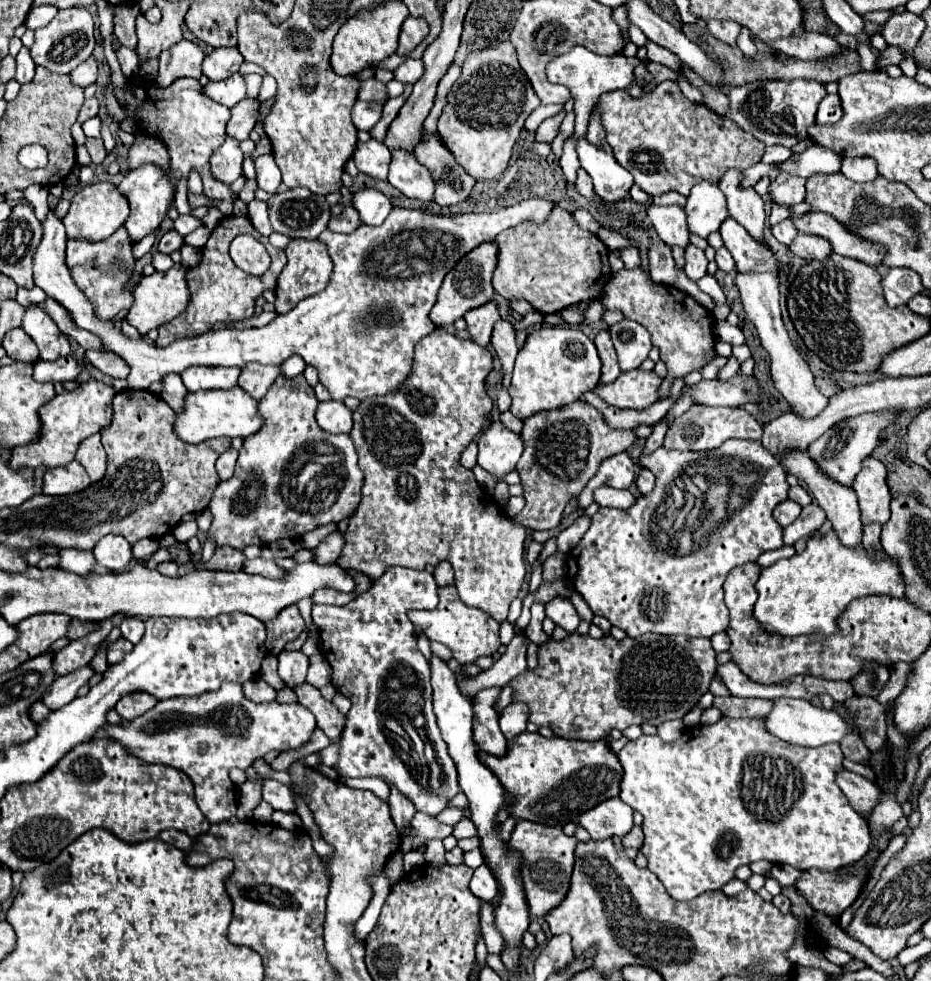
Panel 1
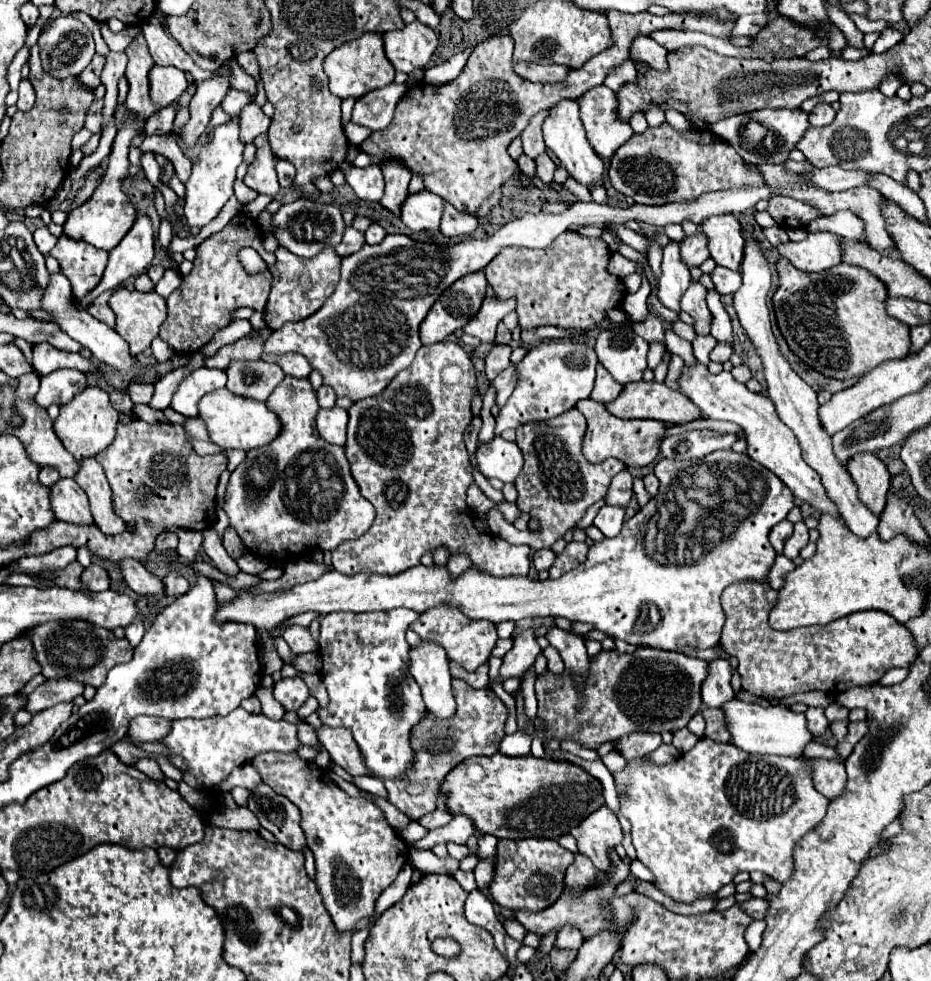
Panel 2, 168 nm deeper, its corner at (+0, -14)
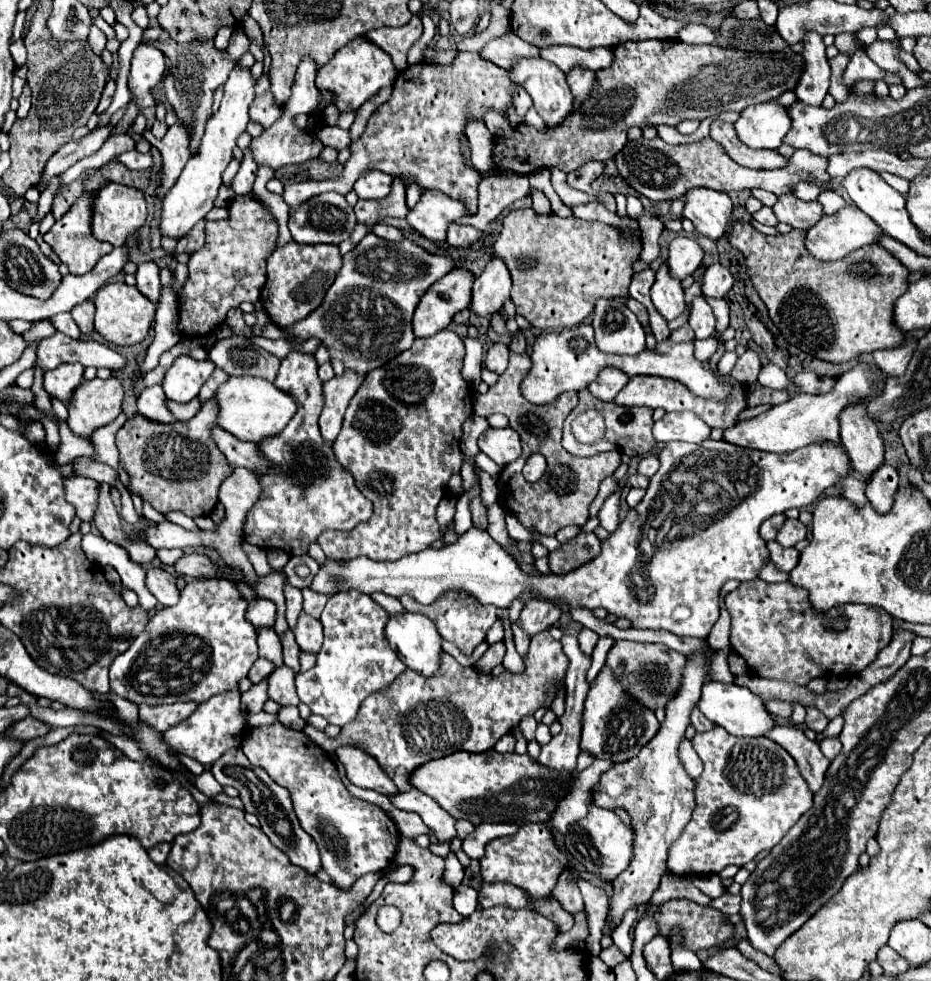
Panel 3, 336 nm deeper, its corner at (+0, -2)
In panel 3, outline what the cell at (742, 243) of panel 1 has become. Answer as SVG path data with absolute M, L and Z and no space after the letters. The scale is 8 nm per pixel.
M694 189L686 193L686 211L696 231L712 241L722 239L728 229L734 225L732 219L732 199L726 193L710 191L710 189Z

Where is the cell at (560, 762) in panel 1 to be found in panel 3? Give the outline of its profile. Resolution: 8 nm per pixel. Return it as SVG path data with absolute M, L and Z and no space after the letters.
M496 749L484 753L458 751L454 755L424 763L414 771L414 787L430 795L454 819L480 823L546 823L552 819L558 803L570 793L574 775L568 771L554 771L528 755L498 753Z

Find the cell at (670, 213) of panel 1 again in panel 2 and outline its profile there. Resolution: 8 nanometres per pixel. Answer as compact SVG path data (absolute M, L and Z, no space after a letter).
M670 241L664 247L662 259L662 275L658 279L658 301L670 309L680 313L680 297L690 285L690 271L680 261L680 243Z

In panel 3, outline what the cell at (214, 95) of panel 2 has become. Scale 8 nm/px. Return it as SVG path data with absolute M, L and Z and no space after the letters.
M176 123L168 127L168 133L160 141L154 139L149 129L142 134L152 147L156 147L162 153L164 177L162 177L162 189L158 193L158 199L164 199L166 191L176 183L178 175L182 173L182 167L190 159L190 133L192 129L188 125Z

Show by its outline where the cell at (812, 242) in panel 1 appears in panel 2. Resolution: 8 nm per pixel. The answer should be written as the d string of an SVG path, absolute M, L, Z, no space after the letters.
M828 231L808 233L808 237L800 243L780 243L776 245L776 251L784 255L796 269L806 273L824 271L842 261L840 237Z

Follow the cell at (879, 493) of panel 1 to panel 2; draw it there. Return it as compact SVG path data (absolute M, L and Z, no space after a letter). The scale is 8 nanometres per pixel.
M858 453L850 459L848 471L858 485L858 495L862 503L880 515L886 505L886 493L890 489L890 473L886 465L874 453Z

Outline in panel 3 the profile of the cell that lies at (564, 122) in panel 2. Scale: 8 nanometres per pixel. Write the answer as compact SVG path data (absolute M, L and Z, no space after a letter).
M520 59L520 63L516 63L512 69L512 79L518 81L532 97L534 101L534 109L538 111L538 115L544 119L546 125L556 127L562 125L564 119L568 119L574 113L574 95L566 83L566 75L552 63L544 61L544 59Z

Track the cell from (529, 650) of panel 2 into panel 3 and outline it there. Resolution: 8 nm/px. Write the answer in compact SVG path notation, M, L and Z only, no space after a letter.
M530 599L526 601L520 613L520 627L534 637L536 633L552 627L560 619L560 607L554 603L546 603L546 599Z

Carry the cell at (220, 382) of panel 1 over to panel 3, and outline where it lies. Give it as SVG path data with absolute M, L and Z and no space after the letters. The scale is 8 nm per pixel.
M180 355L162 381L166 397L178 403L192 401L198 395L200 387L206 383L206 379L214 373L214 369L216 365L210 359L196 361L188 355Z

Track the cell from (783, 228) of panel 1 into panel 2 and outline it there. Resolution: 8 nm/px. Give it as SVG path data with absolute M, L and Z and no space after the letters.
M774 225L774 227L770 227L770 229L764 229L764 235L766 235L766 239L776 247L778 243L786 243L788 241L788 235L786 235L786 231L782 229L782 227L778 227L778 225Z

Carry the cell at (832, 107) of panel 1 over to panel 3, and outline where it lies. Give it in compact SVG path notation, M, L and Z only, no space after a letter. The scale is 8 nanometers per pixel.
M814 33L806 35L804 43L806 47L802 55L808 61L808 65L794 93L802 103L820 107L830 87L830 63L826 59L826 45L822 41L822 35L814 35Z

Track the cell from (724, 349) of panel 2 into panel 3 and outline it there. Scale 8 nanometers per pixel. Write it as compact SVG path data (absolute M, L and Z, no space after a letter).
M708 337L708 339L702 339L702 341L696 341L696 355L698 355L698 359L708 361L716 351L718 351L718 341L716 341L714 337Z

